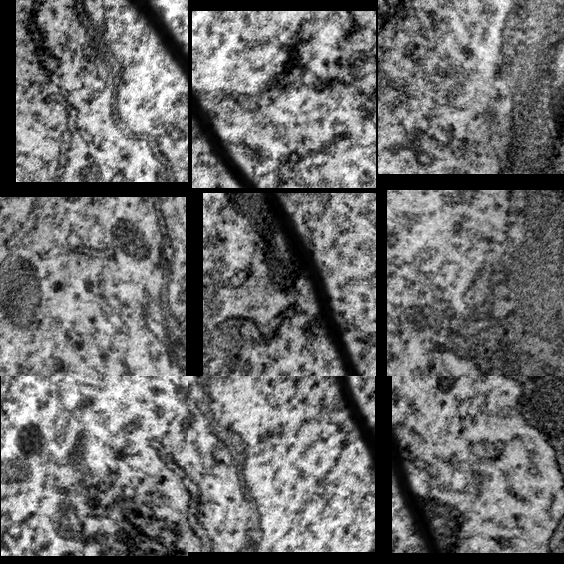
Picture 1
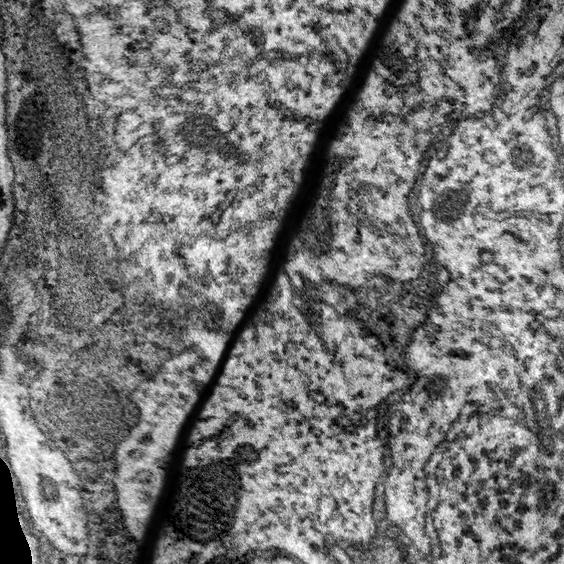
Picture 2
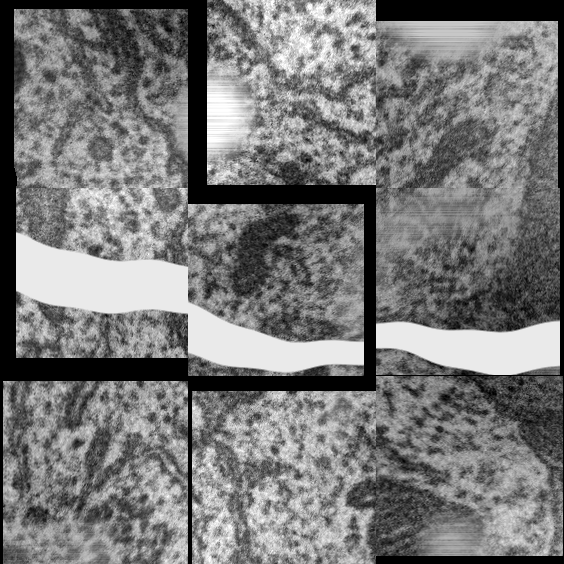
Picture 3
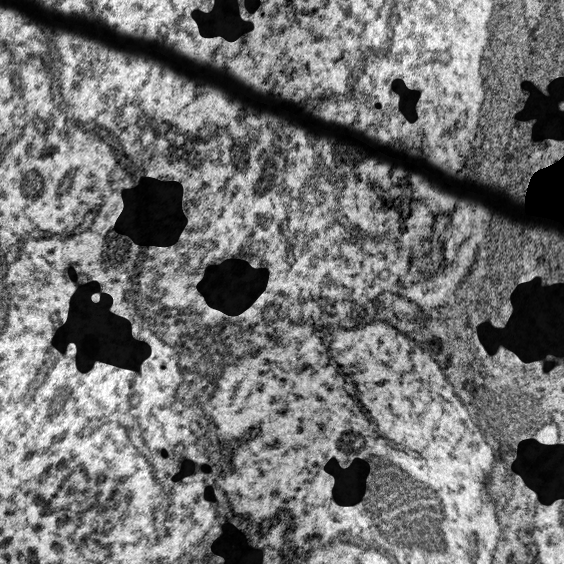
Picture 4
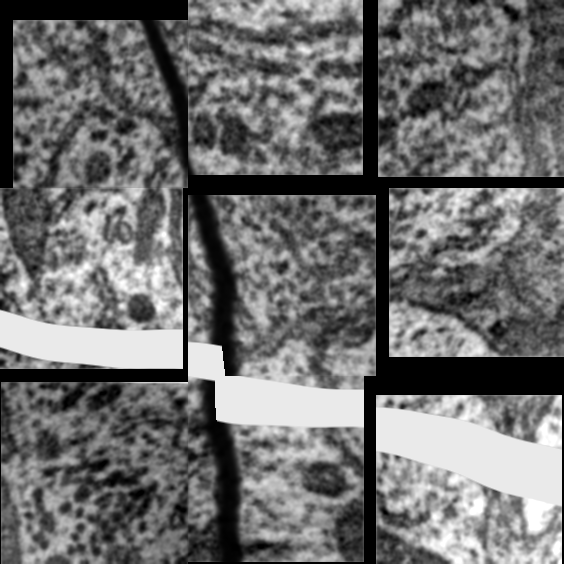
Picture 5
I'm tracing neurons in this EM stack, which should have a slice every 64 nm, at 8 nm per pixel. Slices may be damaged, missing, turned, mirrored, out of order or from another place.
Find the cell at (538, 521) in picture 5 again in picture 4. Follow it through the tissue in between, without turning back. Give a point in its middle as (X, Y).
(546, 439)

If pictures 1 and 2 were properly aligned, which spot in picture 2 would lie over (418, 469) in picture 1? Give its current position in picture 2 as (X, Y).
(204, 448)

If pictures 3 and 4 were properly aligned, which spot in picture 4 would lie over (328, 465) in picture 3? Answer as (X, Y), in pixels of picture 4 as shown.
(318, 417)

